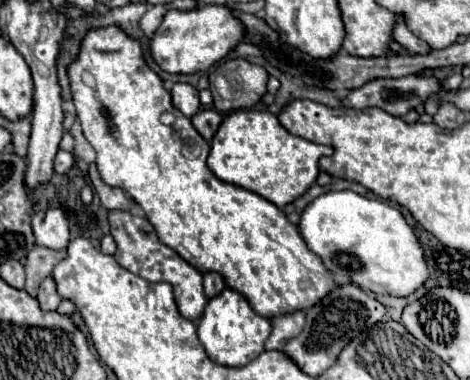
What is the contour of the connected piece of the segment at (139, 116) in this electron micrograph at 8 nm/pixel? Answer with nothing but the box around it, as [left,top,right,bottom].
[66,25,336,319]

